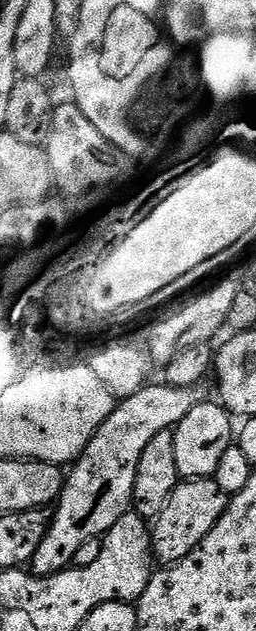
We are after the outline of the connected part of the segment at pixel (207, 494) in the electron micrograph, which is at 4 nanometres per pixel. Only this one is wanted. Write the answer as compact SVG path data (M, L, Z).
M199 477L182 480L175 487L175 491L171 491L167 507L163 507L163 511L152 522L154 558L165 567L187 559L187 555L191 555L191 551L195 551L195 547L199 547L199 543L207 539L215 523L219 523L226 507L229 506L229 498L230 494L225 493L223 487L219 487L216 479Z

